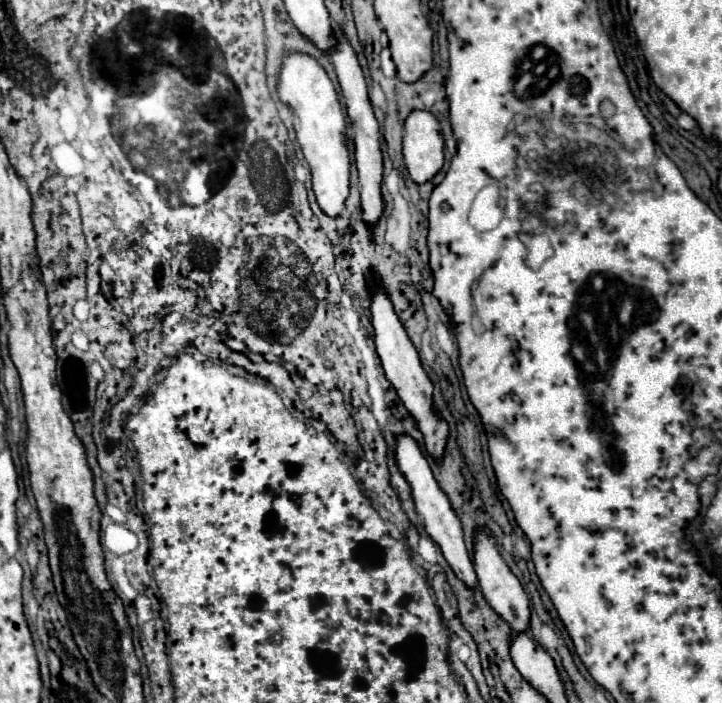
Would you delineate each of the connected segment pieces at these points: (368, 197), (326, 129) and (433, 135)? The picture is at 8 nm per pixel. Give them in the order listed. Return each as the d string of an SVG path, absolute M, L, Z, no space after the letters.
M337 32L337 48L333 48L329 52L329 58L335 66L339 84L341 84L341 92L347 104L347 116L355 128L355 164L359 170L359 184L361 184L361 216L363 222L367 226L375 226L383 214L383 198L381 198L381 174L383 174L383 156L381 156L381 142L379 142L379 122L375 118L373 106L367 98L367 84L365 84L365 76L361 72L359 60L353 52L353 48L349 46L347 38L343 36L343 32Z
M291 52L283 58L279 96L293 112L293 118L297 118L293 120L293 126L297 132L297 142L301 146L301 152L307 164L311 166L313 174L311 182L317 204L327 216L337 218L345 208L345 200L349 198L349 168L351 168L347 138L345 138L345 116L337 92L327 72L315 62L315 58Z
M415 110L405 122L403 156L409 176L417 184L433 180L443 168L443 136L435 116L427 110Z

